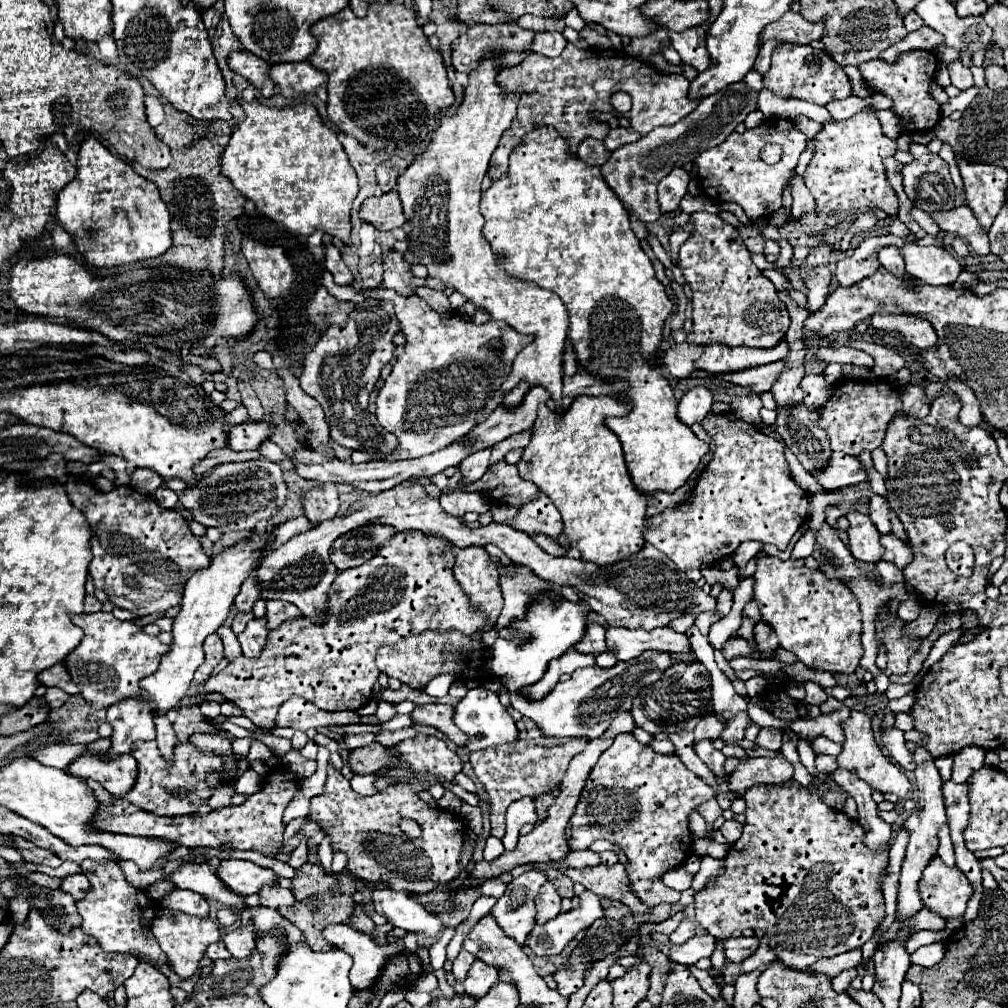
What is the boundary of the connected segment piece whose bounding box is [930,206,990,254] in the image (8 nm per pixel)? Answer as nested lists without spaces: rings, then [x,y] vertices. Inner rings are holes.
[[[958,206],[952,210],[944,210],[942,214],[930,214],[930,218],[948,232],[954,232],[958,236],[962,236],[964,240],[968,240],[968,244],[974,248],[976,254],[988,254],[990,246],[988,246],[988,236],[986,232],[978,226],[972,210],[968,206]]]

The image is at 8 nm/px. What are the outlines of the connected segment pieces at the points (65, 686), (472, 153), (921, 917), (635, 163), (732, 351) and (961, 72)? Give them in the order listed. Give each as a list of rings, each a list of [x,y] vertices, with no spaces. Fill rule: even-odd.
[[[58,662],[56,666],[52,666],[48,670],[42,670],[38,680],[44,686],[58,686],[58,688],[62,688],[68,694],[78,694],[78,686],[74,686],[74,682],[70,678],[70,672],[66,670],[64,662]]]
[[[490,54],[476,70],[470,72],[470,82],[462,104],[452,118],[442,118],[440,128],[428,150],[406,168],[398,178],[398,194],[404,208],[406,242],[418,264],[428,268],[430,278],[442,280],[466,296],[478,310],[490,314],[490,320],[506,320],[516,332],[534,334],[536,338],[514,358],[510,372],[500,386],[502,396],[526,378],[532,386],[542,386],[556,402],[562,414],[562,356],[568,334],[568,312],[558,294],[542,290],[532,282],[520,282],[504,272],[490,244],[482,236],[484,218],[480,214],[480,184],[486,176],[492,152],[498,146],[502,132],[516,118],[516,94],[504,94],[496,84],[496,74],[502,68]]]
[[[926,908],[920,910],[912,920],[912,930],[942,930],[946,926],[946,918],[936,916],[934,912],[928,912]]]
[[[744,82],[730,84],[722,88],[718,94],[706,96],[698,108],[686,116],[682,122],[674,126],[658,126],[638,142],[626,144],[614,150],[606,164],[600,166],[606,184],[614,190],[614,194],[622,200],[622,204],[642,222],[656,222],[660,218],[658,200],[656,200],[656,186],[658,182],[676,166],[684,166],[694,162],[694,158],[718,146],[730,132],[734,132],[736,124],[744,122],[748,112],[756,110],[756,92],[744,86]]]
[[[786,338],[770,350],[754,350],[754,348],[730,348],[724,344],[708,344],[706,352],[698,360],[698,368],[710,374],[728,374],[742,372],[748,368],[772,364],[784,360],[790,354],[790,346]]]
[[[952,62],[952,64],[948,66],[948,70],[950,70],[952,84],[954,84],[958,90],[966,90],[966,88],[970,88],[970,86],[974,84],[970,68],[962,66],[962,62]]]

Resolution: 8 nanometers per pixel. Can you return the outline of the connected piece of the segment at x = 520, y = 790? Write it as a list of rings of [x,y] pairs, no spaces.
[[[520,718],[516,726],[520,730],[518,742],[504,744],[504,746],[492,746],[492,748],[470,754],[470,764],[492,804],[490,808],[492,832],[490,834],[496,838],[504,836],[506,808],[514,800],[520,800],[524,796],[530,796],[532,800],[536,800],[540,794],[546,794],[558,788],[572,756],[576,756],[588,744],[588,742],[582,742],[580,738],[546,738],[542,730],[538,730],[538,724],[530,718]]]

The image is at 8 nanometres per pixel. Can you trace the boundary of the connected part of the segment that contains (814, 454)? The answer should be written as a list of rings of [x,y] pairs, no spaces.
[[[802,404],[778,408],[776,432],[808,472],[822,470],[832,454],[826,432],[812,420],[816,420],[816,410],[808,410]]]

